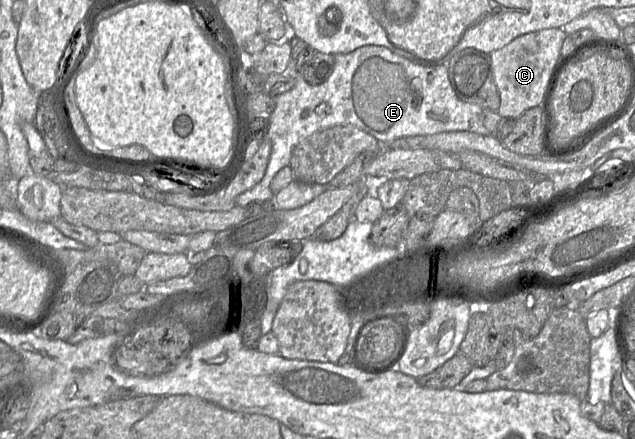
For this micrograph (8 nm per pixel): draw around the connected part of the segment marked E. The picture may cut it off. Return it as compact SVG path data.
M365 45L359 47L358 49L350 52L350 53L337 53L334 55L334 69L330 76L321 84L312 85L308 83L302 76L297 76L295 80L294 86L275 97L275 108L273 112L269 116L269 127L268 127L268 137L271 140L272 149L270 153L270 158L268 161L268 165L265 171L263 178L250 189L242 192L236 198L236 205L245 207L251 202L269 202L273 198L273 192L271 190L270 184L274 175L284 166L289 165L291 154L295 145L301 140L304 139L316 131L320 131L323 129L327 129L333 126L339 125L353 125L369 134L374 136L383 146L390 147L391 144L396 144L398 140L403 139L409 136L416 135L428 135L435 134L440 132L449 132L449 131L469 131L482 135L490 134L486 127L483 125L480 114L482 112L482 108L476 104L467 103L457 98L455 95L452 86L448 77L448 67L443 66L442 64L435 65L421 65L415 62L412 62L404 57L401 57L390 49L384 46L379 45Z

